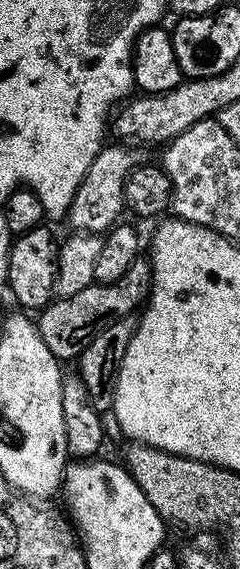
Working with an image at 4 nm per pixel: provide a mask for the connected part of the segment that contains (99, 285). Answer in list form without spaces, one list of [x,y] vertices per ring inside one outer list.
[[[139,256],[132,264],[132,268],[128,268],[128,272],[124,272],[124,276],[120,276],[120,280],[115,282],[93,281],[88,288],[80,288],[80,292],[72,292],[72,296],[55,297],[54,301],[42,307],[36,318],[40,336],[44,340],[44,344],[48,344],[48,352],[52,352],[52,356],[56,356],[59,360],[78,359],[84,352],[84,348],[88,348],[88,344],[92,344],[92,340],[96,336],[100,336],[100,332],[104,332],[104,328],[108,328],[124,316],[134,314],[149,299],[153,283],[154,277],[150,271],[149,257]]]

